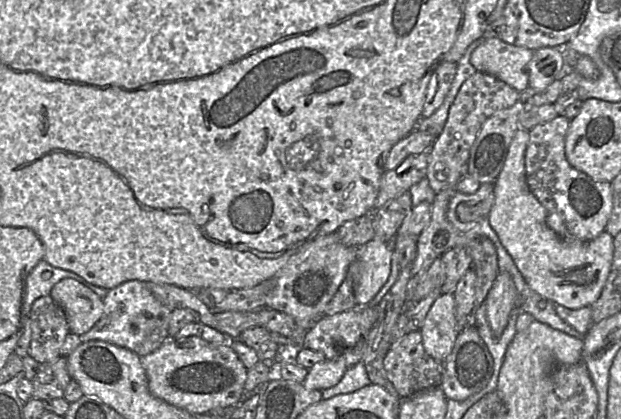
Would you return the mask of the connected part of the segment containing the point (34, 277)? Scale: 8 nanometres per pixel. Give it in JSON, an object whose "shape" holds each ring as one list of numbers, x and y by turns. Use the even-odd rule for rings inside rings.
{"shape":[[43,259,37,263,26,278,26,304,50,295,52,287,62,279,74,279,92,290,93,285,71,271,55,268]]}

